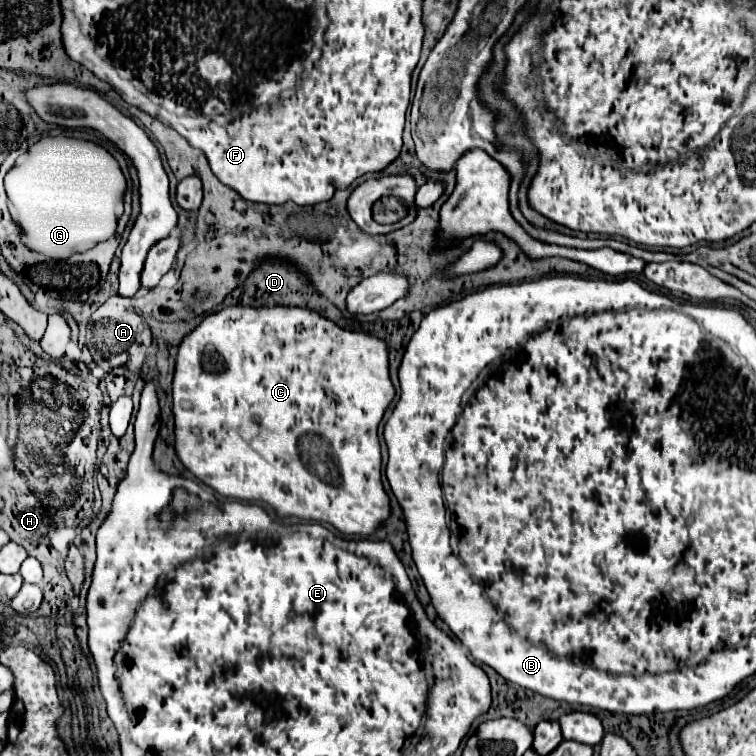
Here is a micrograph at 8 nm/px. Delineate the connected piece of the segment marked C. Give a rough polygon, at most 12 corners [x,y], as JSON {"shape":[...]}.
{"shape":[[230,305],[178,349],[216,493],[370,537],[390,347]]}

